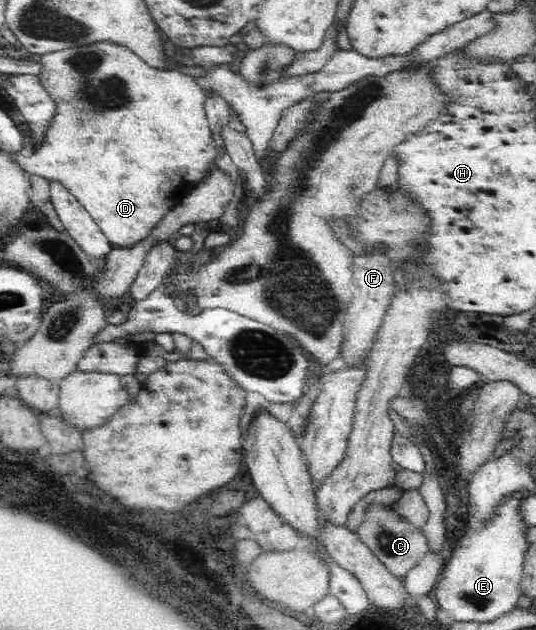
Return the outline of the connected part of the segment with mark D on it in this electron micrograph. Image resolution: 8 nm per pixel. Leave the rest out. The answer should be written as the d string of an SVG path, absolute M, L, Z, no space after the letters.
M97 44L97 46L87 46L87 48L71 48L70 51L51 52L41 56L36 61L37 64L41 65L39 72L36 72L36 79L55 108L54 113L48 118L42 130L42 138L38 142L31 160L17 164L18 169L22 170L26 176L36 174L36 176L42 176L42 178L55 178L61 181L63 186L81 203L81 206L87 211L97 229L101 231L101 235L112 248L133 247L137 242L149 236L149 231L159 224L159 221L178 204L180 199L187 196L191 187L204 180L219 156L219 146L213 140L213 133L204 111L203 88L195 77L184 74L181 70L153 70L143 64L143 61L131 52L127 52L124 48L110 46L110 44Z

